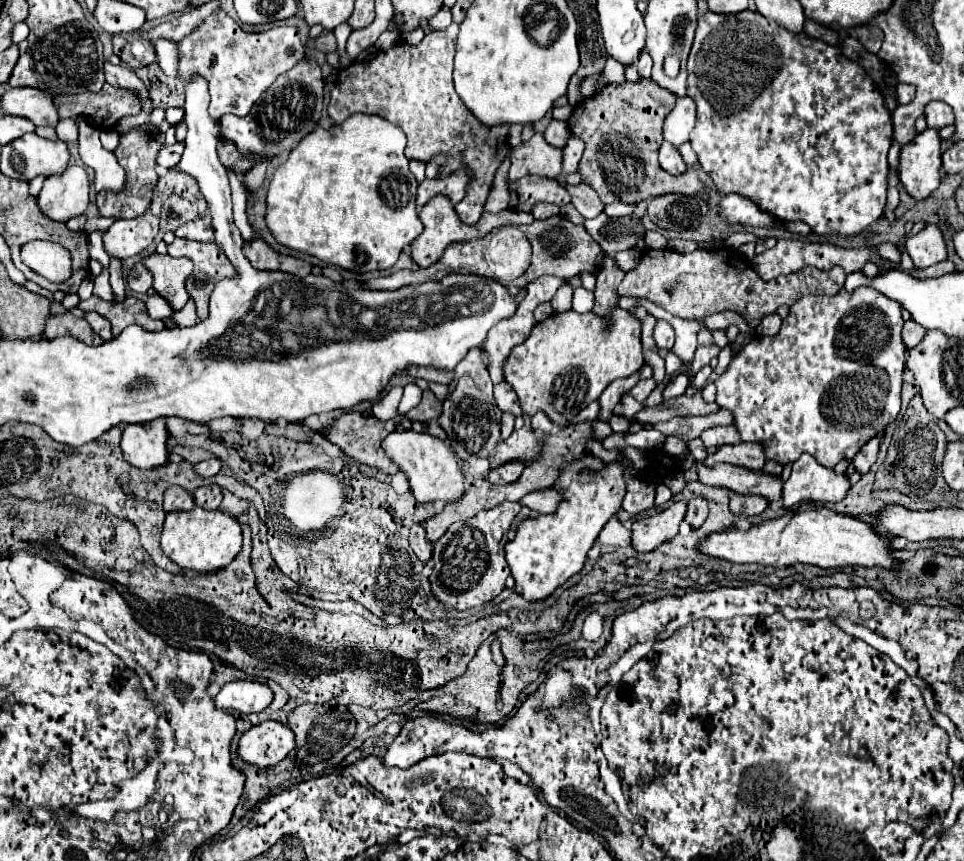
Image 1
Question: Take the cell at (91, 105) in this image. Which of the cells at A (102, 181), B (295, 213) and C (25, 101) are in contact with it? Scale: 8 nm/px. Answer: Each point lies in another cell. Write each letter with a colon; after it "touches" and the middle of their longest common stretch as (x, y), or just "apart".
A: touches (89, 120)
B: apart
C: touches (56, 107)

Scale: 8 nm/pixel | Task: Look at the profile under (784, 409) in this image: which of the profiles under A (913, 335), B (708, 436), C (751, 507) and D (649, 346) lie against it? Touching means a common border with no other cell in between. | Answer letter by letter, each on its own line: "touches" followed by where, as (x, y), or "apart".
A: touches (902, 337)
B: touches (738, 431)
C: apart
D: apart

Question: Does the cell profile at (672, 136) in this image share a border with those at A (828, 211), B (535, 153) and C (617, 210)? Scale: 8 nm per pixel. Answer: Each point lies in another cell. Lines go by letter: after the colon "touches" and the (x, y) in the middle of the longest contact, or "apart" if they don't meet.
A: touches (695, 115)
B: apart
C: apart

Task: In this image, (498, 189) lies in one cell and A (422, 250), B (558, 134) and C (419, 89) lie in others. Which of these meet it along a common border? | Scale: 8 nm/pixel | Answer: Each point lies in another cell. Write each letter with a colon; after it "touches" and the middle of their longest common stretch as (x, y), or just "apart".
A: touches (495, 212)
B: apart
C: touches (492, 179)

